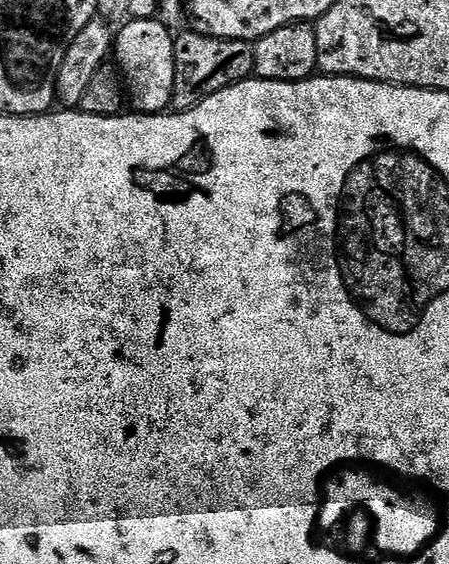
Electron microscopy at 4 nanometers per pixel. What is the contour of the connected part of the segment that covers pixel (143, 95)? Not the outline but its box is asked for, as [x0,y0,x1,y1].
[112,19,175,114]

